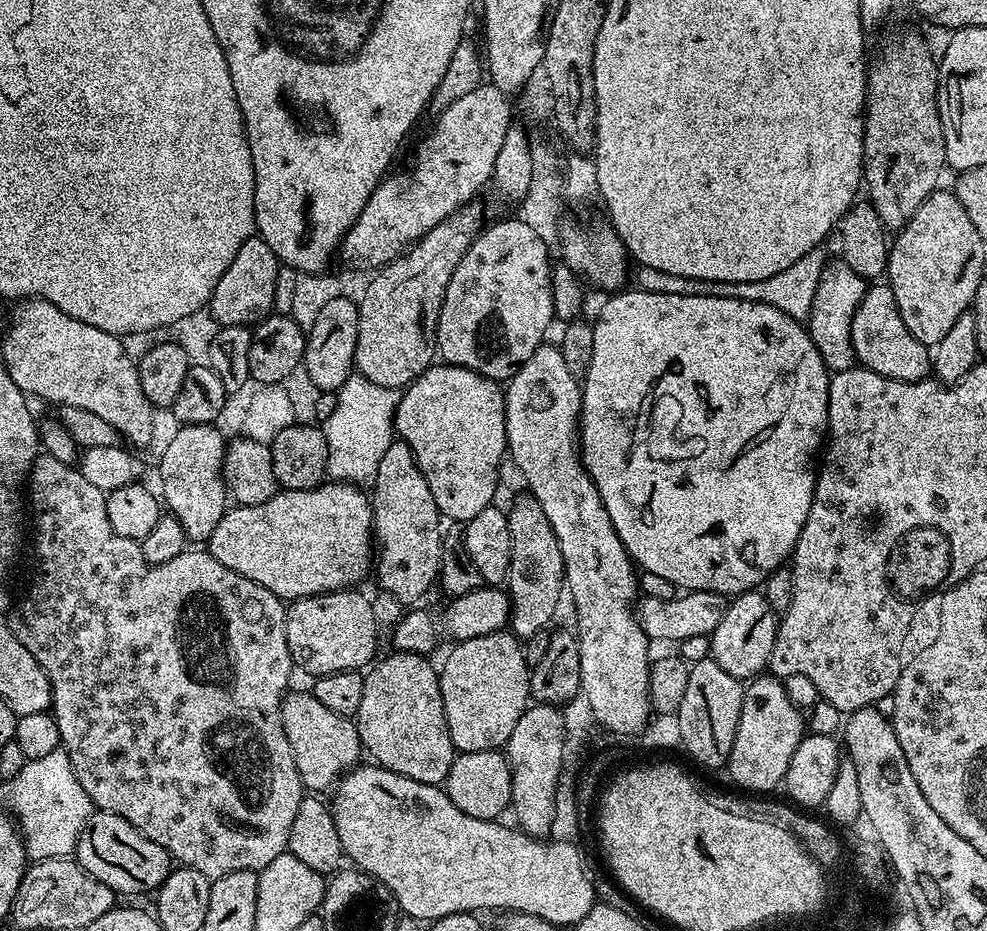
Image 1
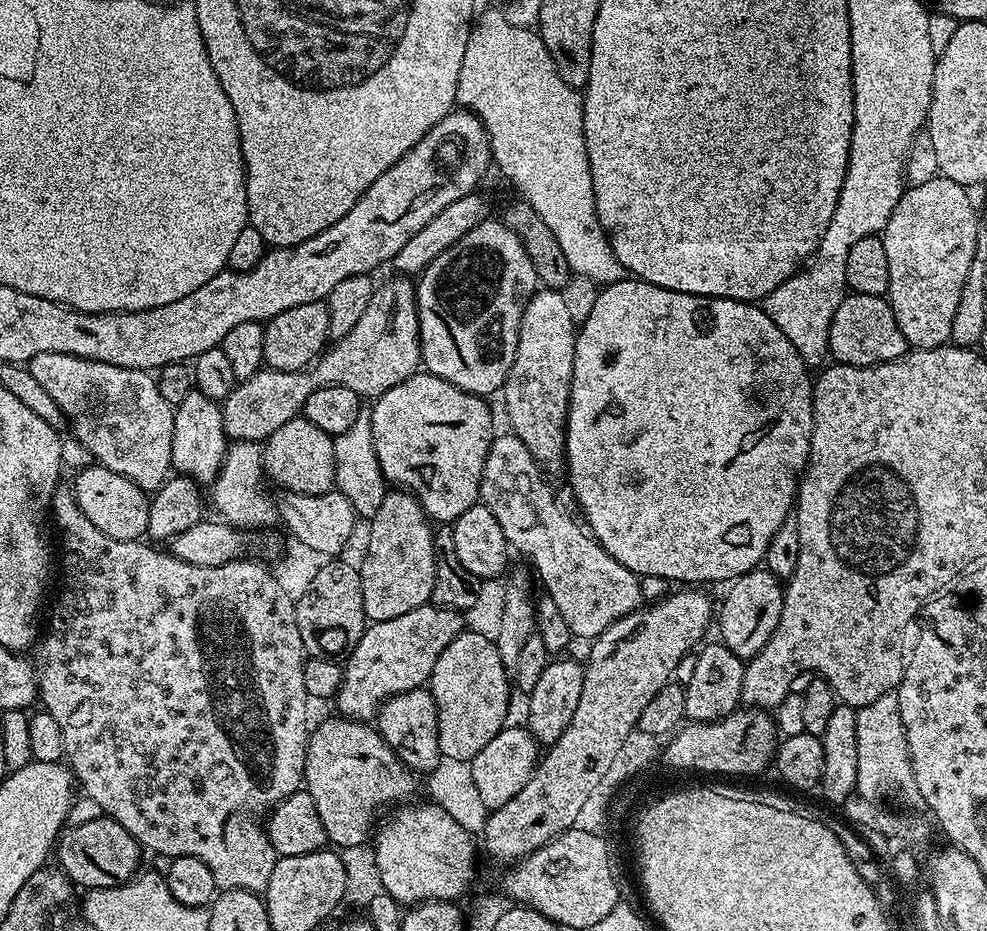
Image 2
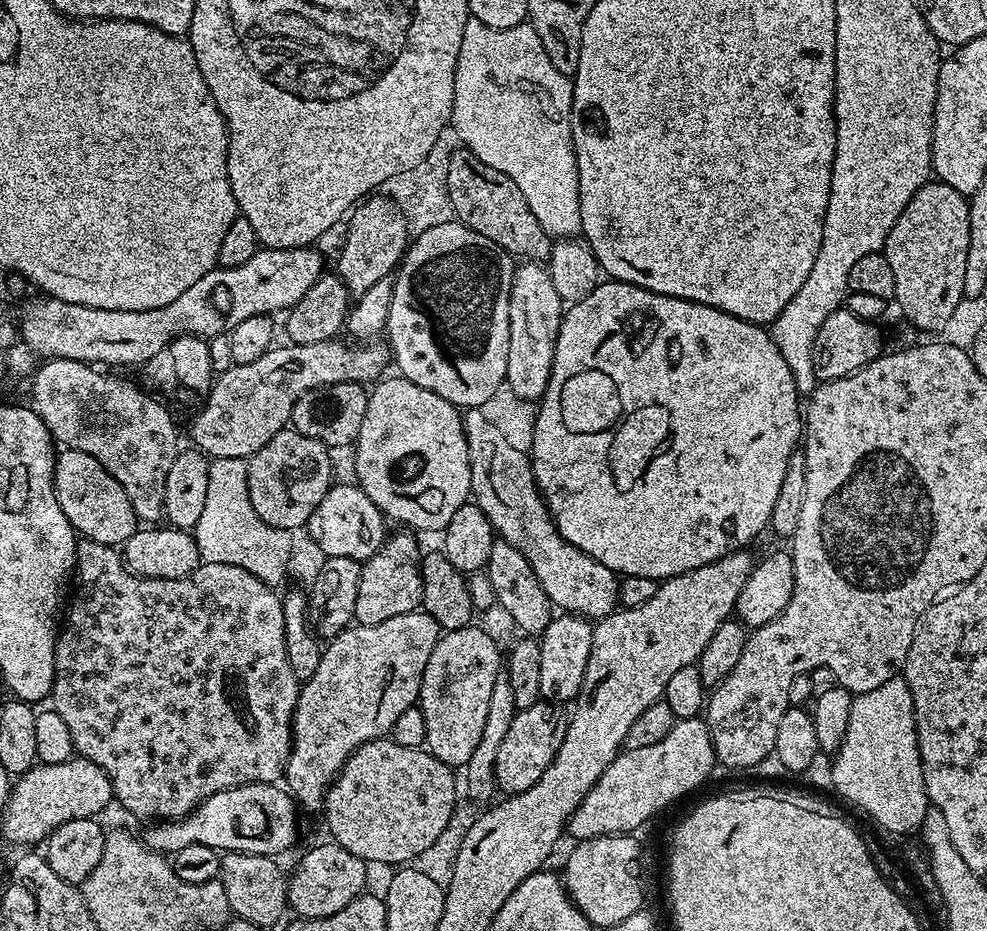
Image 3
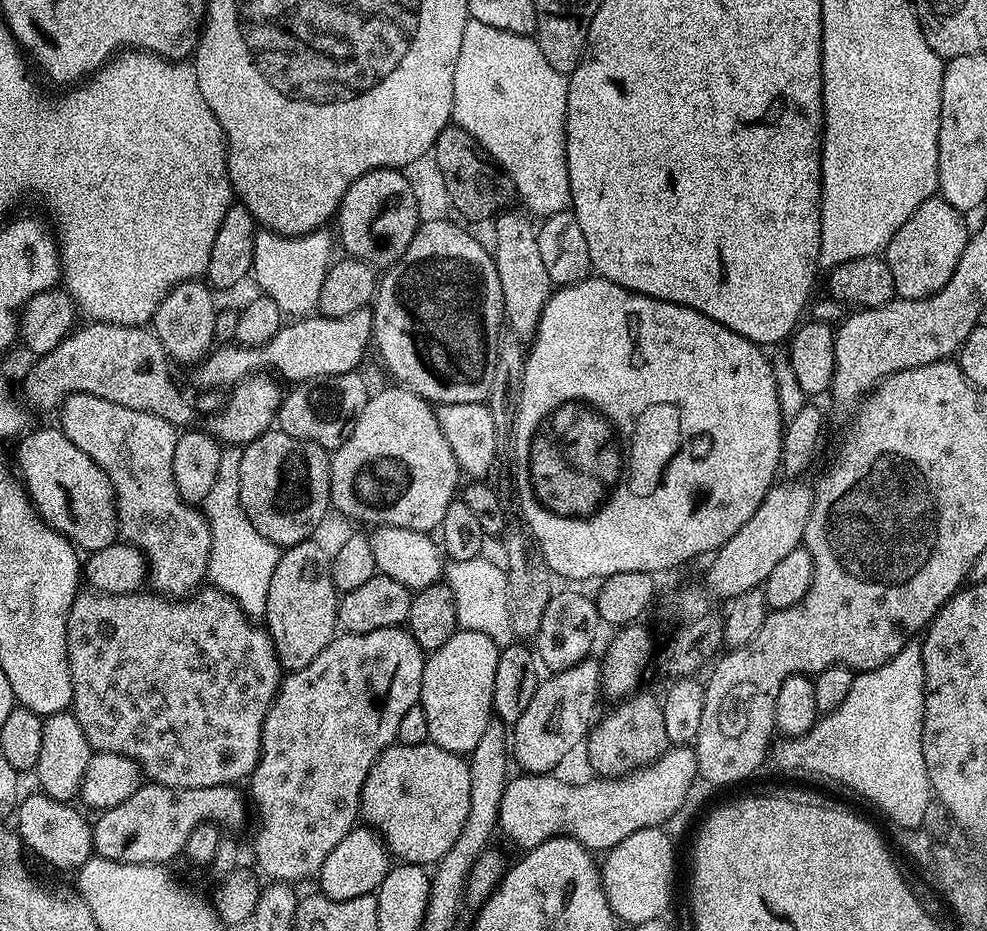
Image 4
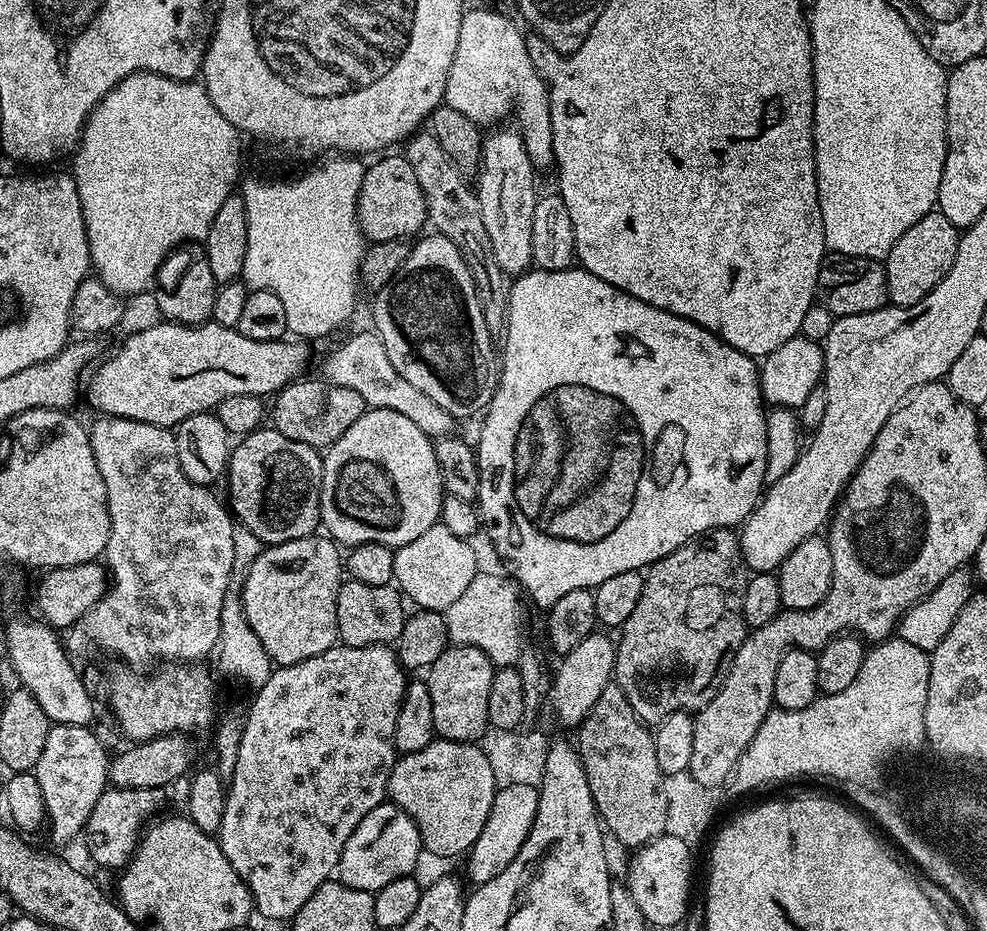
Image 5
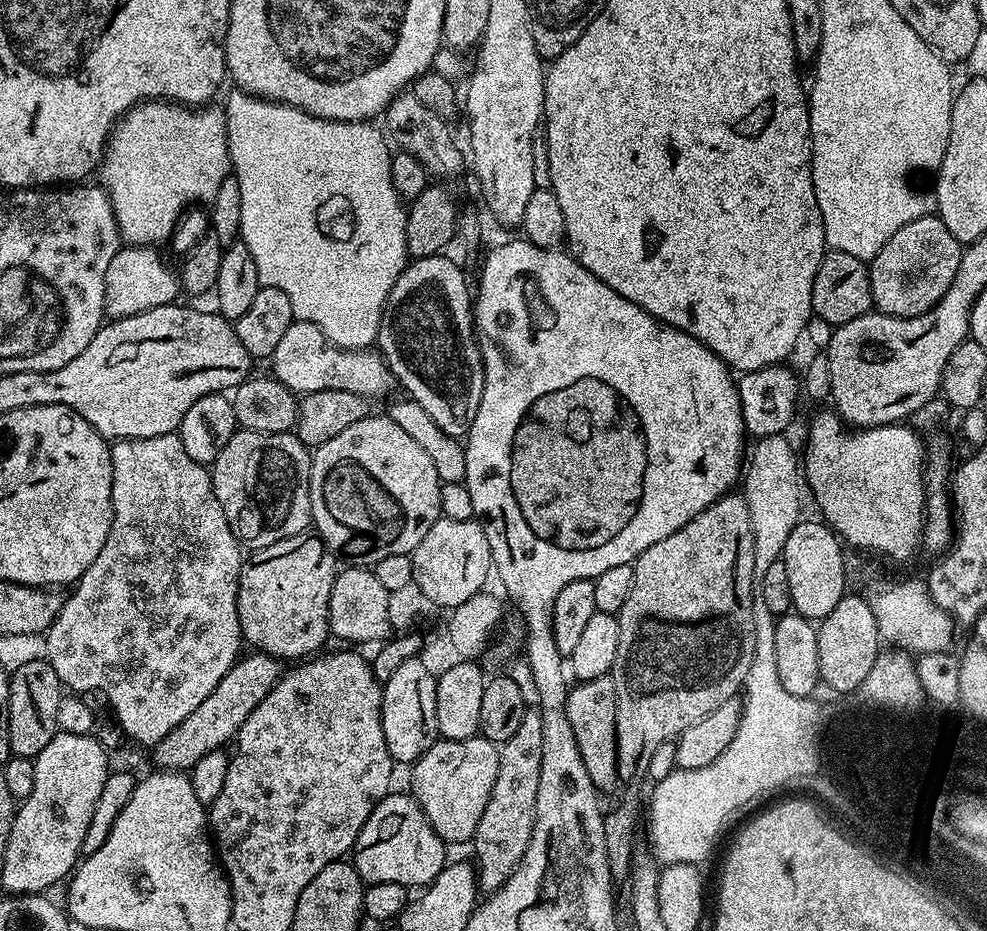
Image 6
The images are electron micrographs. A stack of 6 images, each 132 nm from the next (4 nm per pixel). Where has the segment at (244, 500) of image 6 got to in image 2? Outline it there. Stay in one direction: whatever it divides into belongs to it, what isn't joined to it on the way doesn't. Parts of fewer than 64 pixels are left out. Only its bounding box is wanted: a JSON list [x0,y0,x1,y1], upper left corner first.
[263,418,336,495]

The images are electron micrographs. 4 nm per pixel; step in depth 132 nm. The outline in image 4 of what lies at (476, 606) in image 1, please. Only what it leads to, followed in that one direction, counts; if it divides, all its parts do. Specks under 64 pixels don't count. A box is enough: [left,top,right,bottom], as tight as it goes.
[250,626,425,886]

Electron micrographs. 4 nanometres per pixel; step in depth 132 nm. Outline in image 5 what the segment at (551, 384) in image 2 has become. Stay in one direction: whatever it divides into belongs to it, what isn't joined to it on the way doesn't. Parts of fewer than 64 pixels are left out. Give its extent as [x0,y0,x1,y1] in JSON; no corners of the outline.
[474,127,538,278]

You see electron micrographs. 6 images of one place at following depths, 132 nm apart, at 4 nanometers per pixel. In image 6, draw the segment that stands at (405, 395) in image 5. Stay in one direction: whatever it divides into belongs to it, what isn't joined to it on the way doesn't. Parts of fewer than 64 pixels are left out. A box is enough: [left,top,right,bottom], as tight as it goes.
[270,319,396,398]

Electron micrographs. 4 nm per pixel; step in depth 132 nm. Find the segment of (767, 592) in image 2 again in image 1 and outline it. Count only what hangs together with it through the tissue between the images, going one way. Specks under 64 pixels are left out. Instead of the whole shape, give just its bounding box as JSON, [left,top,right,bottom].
[711,591,778,682]

